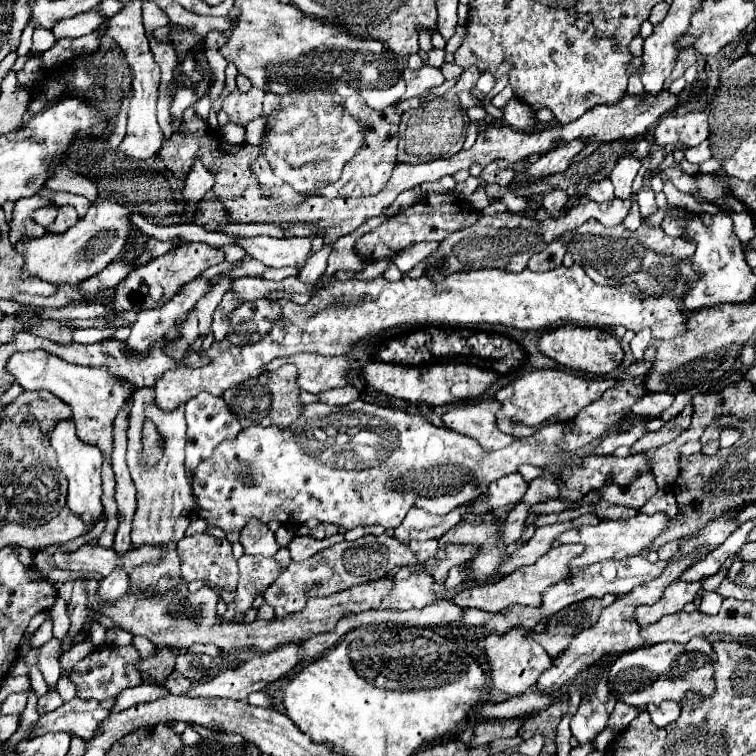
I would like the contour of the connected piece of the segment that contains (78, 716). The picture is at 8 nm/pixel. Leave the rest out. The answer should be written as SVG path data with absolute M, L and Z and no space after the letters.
M71 699L63 703L63 707L41 715L35 727L31 729L33 737L45 735L47 731L63 731L77 735L81 739L87 739L95 727L111 713L111 703L115 699L105 699L105 701L95 701L95 699Z

